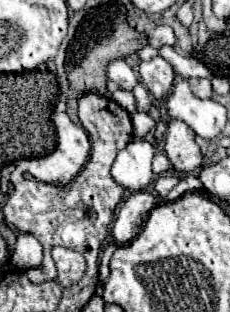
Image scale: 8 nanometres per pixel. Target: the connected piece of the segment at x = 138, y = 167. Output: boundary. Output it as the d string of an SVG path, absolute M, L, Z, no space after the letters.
M132 140L124 150L118 152L112 178L126 190L144 190L152 182L152 158L156 154L154 140Z

